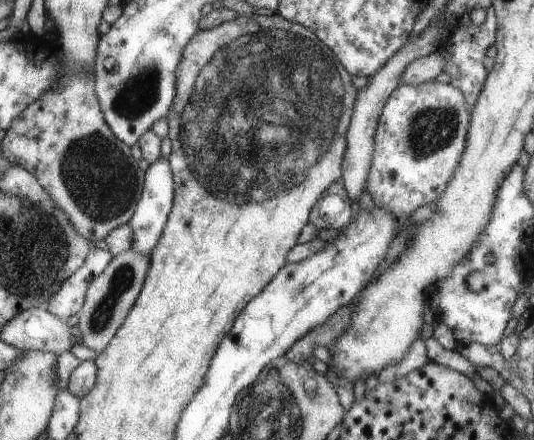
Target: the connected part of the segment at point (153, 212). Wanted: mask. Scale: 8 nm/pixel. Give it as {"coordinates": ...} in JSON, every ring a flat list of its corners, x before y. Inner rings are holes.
{"coordinates":[[159,156,155,162,148,164,145,170,144,193,141,194,140,201,136,203,136,209,128,221,132,229,129,248,149,255,163,233,168,214,171,213,174,195,174,181,168,159]]}

